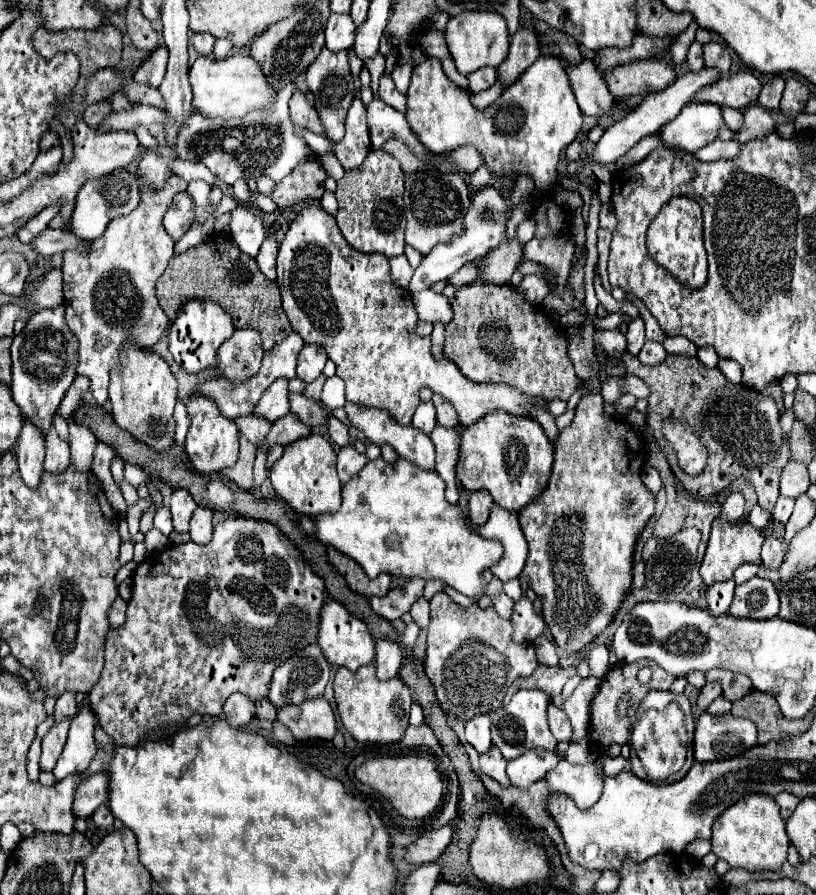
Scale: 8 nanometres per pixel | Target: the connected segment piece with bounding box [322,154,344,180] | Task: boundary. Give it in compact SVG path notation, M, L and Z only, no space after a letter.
M326 154L322 160L324 160L324 166L328 168L328 174L330 174L334 180L340 180L340 176L344 176L344 168L342 168L342 164L340 164L338 160L334 160L334 156Z

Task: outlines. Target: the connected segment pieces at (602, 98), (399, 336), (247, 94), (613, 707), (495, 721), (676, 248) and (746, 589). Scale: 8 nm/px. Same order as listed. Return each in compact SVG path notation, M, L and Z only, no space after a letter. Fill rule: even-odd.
M584 56L580 62L564 62L570 86L578 100L578 106L588 116L610 114L614 96L608 92L606 82L596 72L594 62Z
M304 206L298 212L296 220L290 224L278 252L276 282L282 292L284 312L294 332L298 332L306 344L318 344L326 350L328 358L338 366L336 374L344 380L346 400L350 402L356 402L366 408L386 410L400 424L410 424L418 408L418 390L426 386L444 396L448 402L452 402L462 426L470 426L478 418L494 410L504 410L518 416L524 414L520 408L526 402L534 402L530 396L520 396L520 392L514 392L514 388L508 388L506 384L478 384L468 380L448 358L436 360L432 356L432 340L416 334L418 316L414 312L410 294L402 288L396 288L390 280L388 258L354 250L338 230L334 216L330 216L320 206Z
M234 54L224 60L212 60L206 56L200 56L194 66L190 68L190 84L194 92L192 106L204 116L210 118L244 118L252 110L260 112L272 112L274 100L276 100L276 90L272 84L266 80L262 66L252 60L250 56Z
M638 660L638 662L632 662L632 664L618 664L618 666L612 666L608 670L608 674L602 678L600 682L600 688L598 688L598 694L594 696L592 704L590 704L590 742L598 748L598 750L606 750L610 744L626 744L628 742L628 728L632 724L632 716L634 716L634 710L638 706L638 702L642 700L642 696L648 692L648 690L668 690L672 684L674 684L674 676L664 672L658 664L654 664L652 660ZM648 666L652 670L652 680L642 686L636 678L638 670ZM628 696L630 698L630 708L626 712L626 716L620 716L618 714L618 702Z
M532 690L532 696L528 694L516 694L512 696L510 704L504 708L494 710L492 716L492 744L502 752L506 760L518 758L522 752L532 750L532 748L544 748L544 750L554 750L556 740L548 730L548 720L546 720L546 710L552 704L552 698L546 692Z
M688 196L668 200L648 226L646 248L652 260L662 266L668 274L672 274L682 286L686 286L688 290L704 288L704 282L708 280L708 268L706 250L702 244L702 208L696 200Z
M754 576L742 586L736 586L730 614L734 618L762 620L762 618L778 616L778 608L780 608L780 600L776 586L766 578Z

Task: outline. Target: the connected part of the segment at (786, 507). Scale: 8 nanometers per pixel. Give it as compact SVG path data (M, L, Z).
M780 496L778 502L776 502L776 506L774 506L774 514L772 514L772 518L778 520L778 522L784 522L784 524L786 524L788 518L790 518L790 514L792 514L792 508L794 508L794 500Z

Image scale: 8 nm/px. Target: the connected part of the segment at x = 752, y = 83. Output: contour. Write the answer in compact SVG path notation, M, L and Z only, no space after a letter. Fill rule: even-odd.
M736 72L730 74L730 78L726 76L710 86L704 86L700 92L694 94L692 102L710 102L742 110L756 104L760 88L762 84L752 72Z

